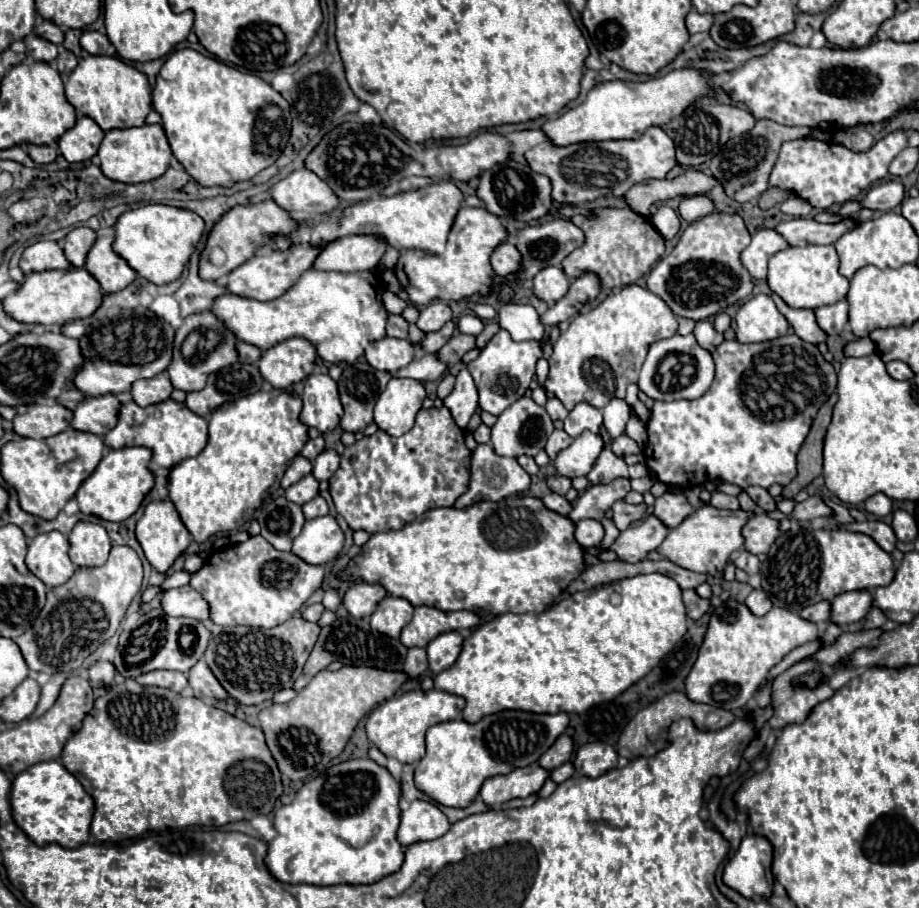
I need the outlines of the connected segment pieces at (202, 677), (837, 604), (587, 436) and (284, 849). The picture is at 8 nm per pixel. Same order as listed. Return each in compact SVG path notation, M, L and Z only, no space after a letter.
M199 659L195 663L195 667L191 667L189 671L189 685L195 691L195 697L209 697L215 701L227 699L227 691L223 689L223 685L215 679L213 671L207 667L207 663L203 659Z
M869 591L841 593L831 601L831 619L837 625L861 621L873 609L873 595Z
M585 431L567 449L563 449L557 455L555 467L557 467L559 475L565 475L569 479L579 477L579 475L587 475L605 445L607 445L607 441L603 439L601 433Z
M369 757L333 765L323 775L305 783L291 805L283 805L275 811L273 825L277 829L277 837L269 841L269 853L265 859L271 875L291 885L371 885L399 871L405 859L403 847L397 841L401 815L399 797L401 781Z

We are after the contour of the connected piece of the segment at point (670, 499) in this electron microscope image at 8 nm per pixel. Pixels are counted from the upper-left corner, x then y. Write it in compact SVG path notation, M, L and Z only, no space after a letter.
M667 491L661 497L655 499L655 507L653 507L653 515L667 527L667 529L675 529L679 523L683 523L683 519L687 515L693 513L693 507L689 505L687 497L683 493L675 493L675 491Z

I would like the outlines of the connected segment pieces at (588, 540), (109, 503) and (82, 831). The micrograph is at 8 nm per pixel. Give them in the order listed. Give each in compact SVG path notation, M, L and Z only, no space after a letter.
M583 519L583 521L579 521L577 527L575 527L575 537L577 537L577 541L579 541L585 549L599 545L601 539L603 539L603 535L605 535L603 523L597 521L597 519Z
M121 447L119 451L111 449L101 459L101 463L91 473L91 477L87 477L81 483L81 487L75 495L79 509L87 515L97 515L107 521L129 519L141 507L145 495L155 485L155 475L147 467L149 461L151 461L151 451L147 451L147 447Z
M43 761L15 777L11 809L15 823L33 843L57 843L67 849L77 849L89 841L95 801L59 761Z

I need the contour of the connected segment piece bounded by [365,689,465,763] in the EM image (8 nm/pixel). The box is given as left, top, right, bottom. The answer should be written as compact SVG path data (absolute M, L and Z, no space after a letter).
M415 689L409 693L403 693L399 697L393 697L385 703L381 703L367 719L367 737L373 745L377 745L381 749L383 755L393 757L401 763L415 763L419 759L423 759L425 755L425 747L423 747L423 739L425 739L425 731L429 727L433 727L435 723L443 723L443 721L453 721L459 719L465 707L465 699L445 693L445 691L423 691L423 689Z

